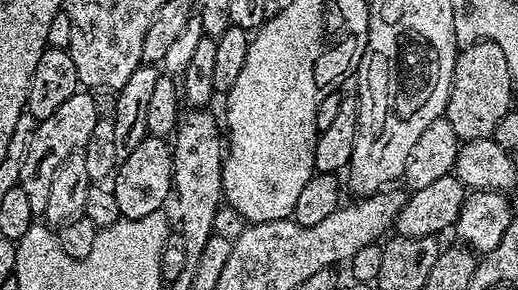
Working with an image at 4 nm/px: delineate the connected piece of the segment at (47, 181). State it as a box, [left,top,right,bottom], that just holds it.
[19,90,99,214]

